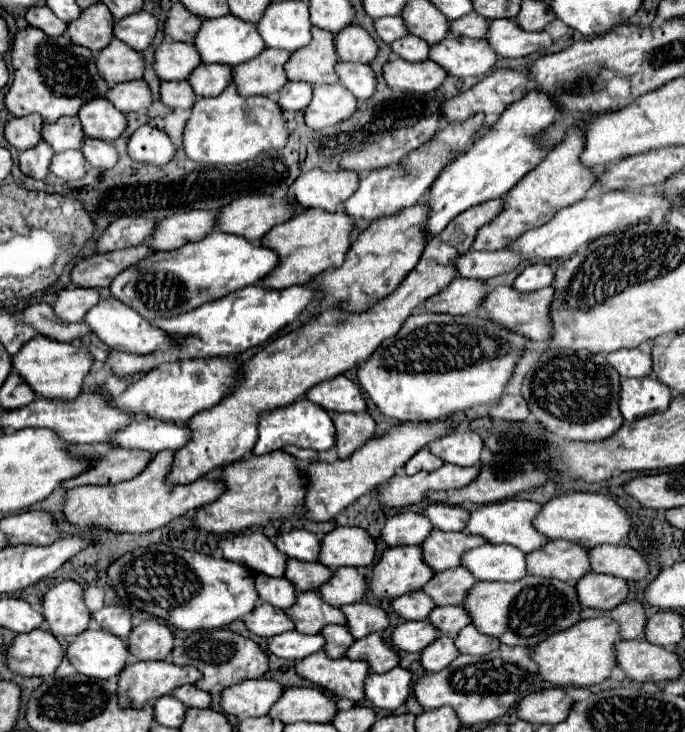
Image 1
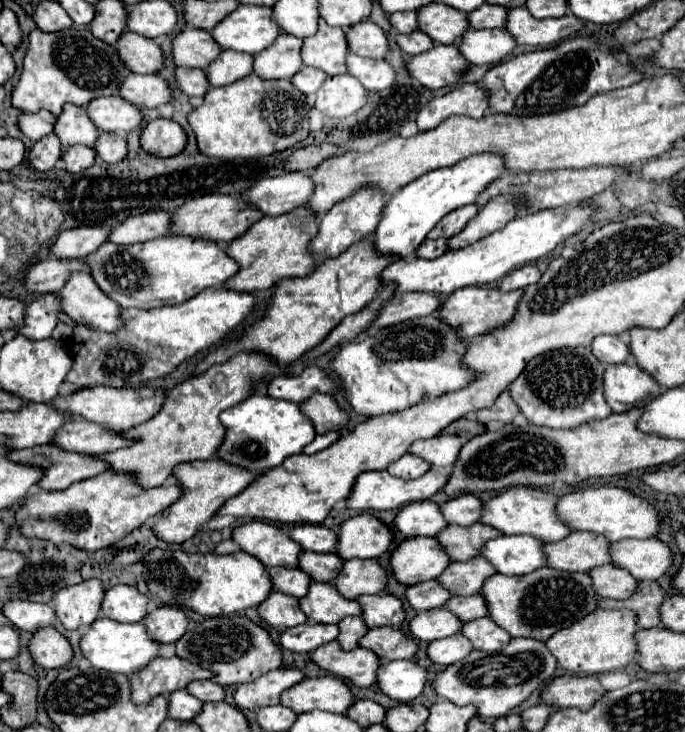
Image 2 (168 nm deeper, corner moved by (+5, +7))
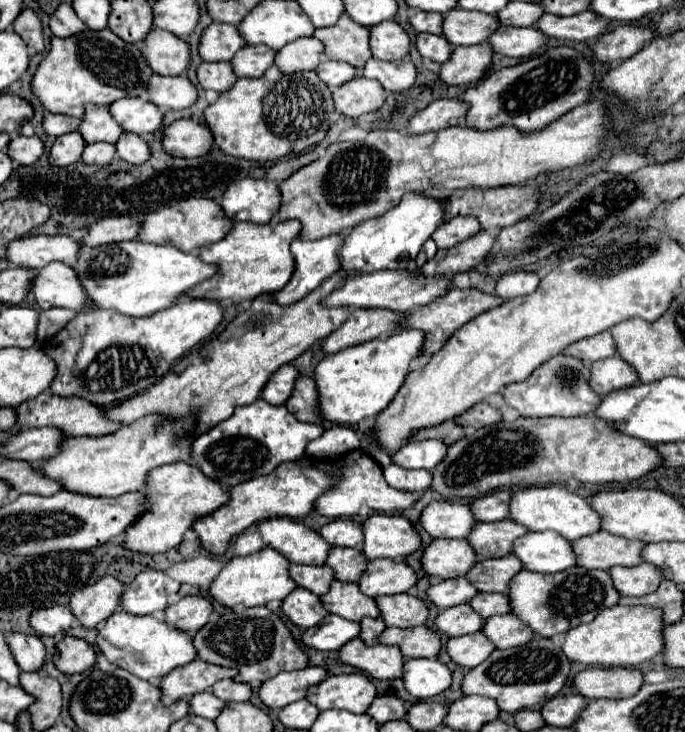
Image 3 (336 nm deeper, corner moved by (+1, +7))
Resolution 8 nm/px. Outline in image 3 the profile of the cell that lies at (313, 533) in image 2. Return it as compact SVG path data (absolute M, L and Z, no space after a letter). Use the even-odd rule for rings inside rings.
M344 519L330 521L318 533L332 547L356 547L356 545L362 547L362 529L352 521L344 521Z

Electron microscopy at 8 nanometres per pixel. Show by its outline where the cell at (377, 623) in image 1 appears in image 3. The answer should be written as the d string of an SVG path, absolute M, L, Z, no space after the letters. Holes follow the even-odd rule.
M408 593L376 597L376 605L386 627L418 627L428 617L428 607L424 601Z

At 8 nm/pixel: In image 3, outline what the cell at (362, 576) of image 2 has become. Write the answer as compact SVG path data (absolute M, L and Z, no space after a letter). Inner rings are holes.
M374 559L360 575L358 587L368 597L404 593L416 583L414 571L406 563L394 559Z

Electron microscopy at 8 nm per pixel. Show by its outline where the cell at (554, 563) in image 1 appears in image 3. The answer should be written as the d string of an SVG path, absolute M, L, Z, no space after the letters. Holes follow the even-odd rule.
M596 531L592 535L572 541L576 555L576 565L586 569L612 569L616 565L634 567L640 563L642 541L628 541L606 531Z

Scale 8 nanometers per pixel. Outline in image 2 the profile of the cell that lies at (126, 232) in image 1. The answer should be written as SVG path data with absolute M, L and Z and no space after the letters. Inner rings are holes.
M74 227L60 231L50 245L50 253L58 259L82 259L108 241L112 227Z

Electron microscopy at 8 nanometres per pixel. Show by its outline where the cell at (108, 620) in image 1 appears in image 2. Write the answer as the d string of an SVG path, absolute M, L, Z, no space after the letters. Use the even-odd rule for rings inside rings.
M114 585L106 591L102 603L102 615L112 617L120 623L136 623L142 621L148 613L148 595L144 595L138 587L132 585Z

